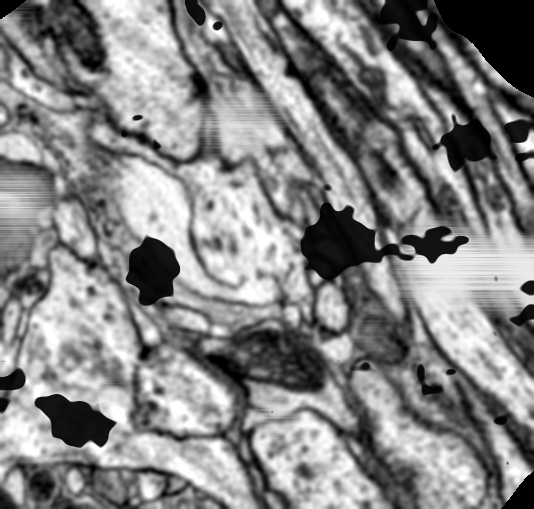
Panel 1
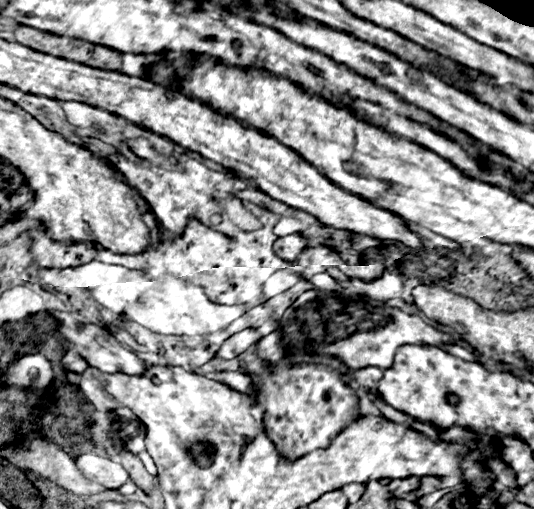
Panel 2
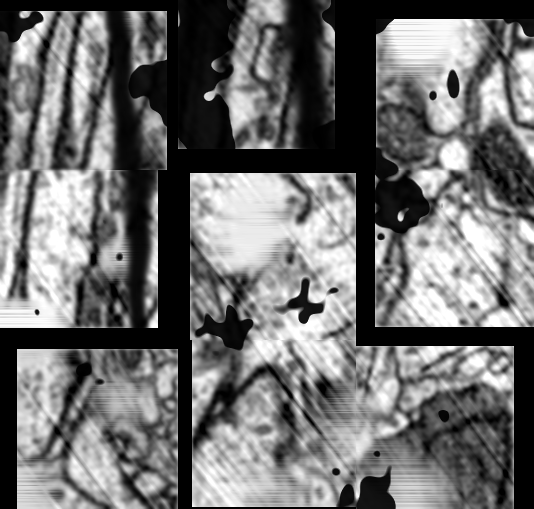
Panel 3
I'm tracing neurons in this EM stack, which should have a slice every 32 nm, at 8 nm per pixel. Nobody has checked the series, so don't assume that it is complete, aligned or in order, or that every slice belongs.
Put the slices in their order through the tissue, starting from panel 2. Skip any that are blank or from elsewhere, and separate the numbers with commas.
2, 1, 3

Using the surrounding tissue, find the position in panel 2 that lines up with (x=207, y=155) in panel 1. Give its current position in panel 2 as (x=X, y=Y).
(x=154, y=234)

